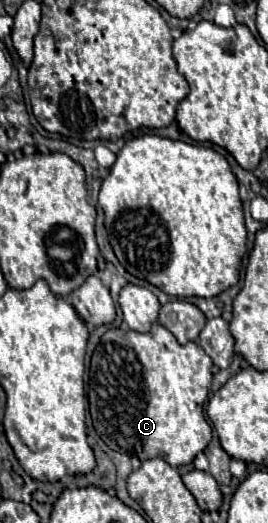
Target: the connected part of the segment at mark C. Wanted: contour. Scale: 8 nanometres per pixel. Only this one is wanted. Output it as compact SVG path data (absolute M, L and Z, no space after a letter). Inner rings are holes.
M155 323L149 333L137 333L127 327L105 331L91 355L87 391L89 413L97 435L109 449L137 455L141 461L161 457L171 467L189 465L211 441L211 425L203 415L203 405L211 387L211 369L213 363L209 355L195 341L181 345L161 323Z

